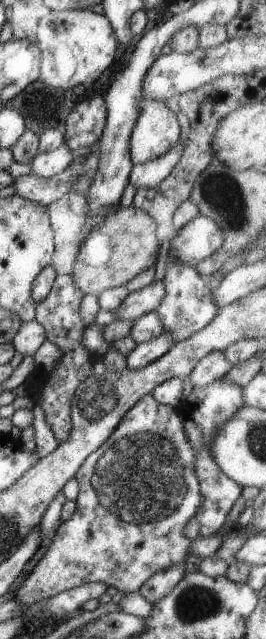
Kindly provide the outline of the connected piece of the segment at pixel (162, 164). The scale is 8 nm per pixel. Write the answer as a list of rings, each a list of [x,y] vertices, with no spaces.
[[[178,141],[155,159],[132,166],[128,183],[131,183],[135,189],[139,187],[157,189],[160,181],[169,175],[175,163],[179,161],[184,147],[185,144]]]

